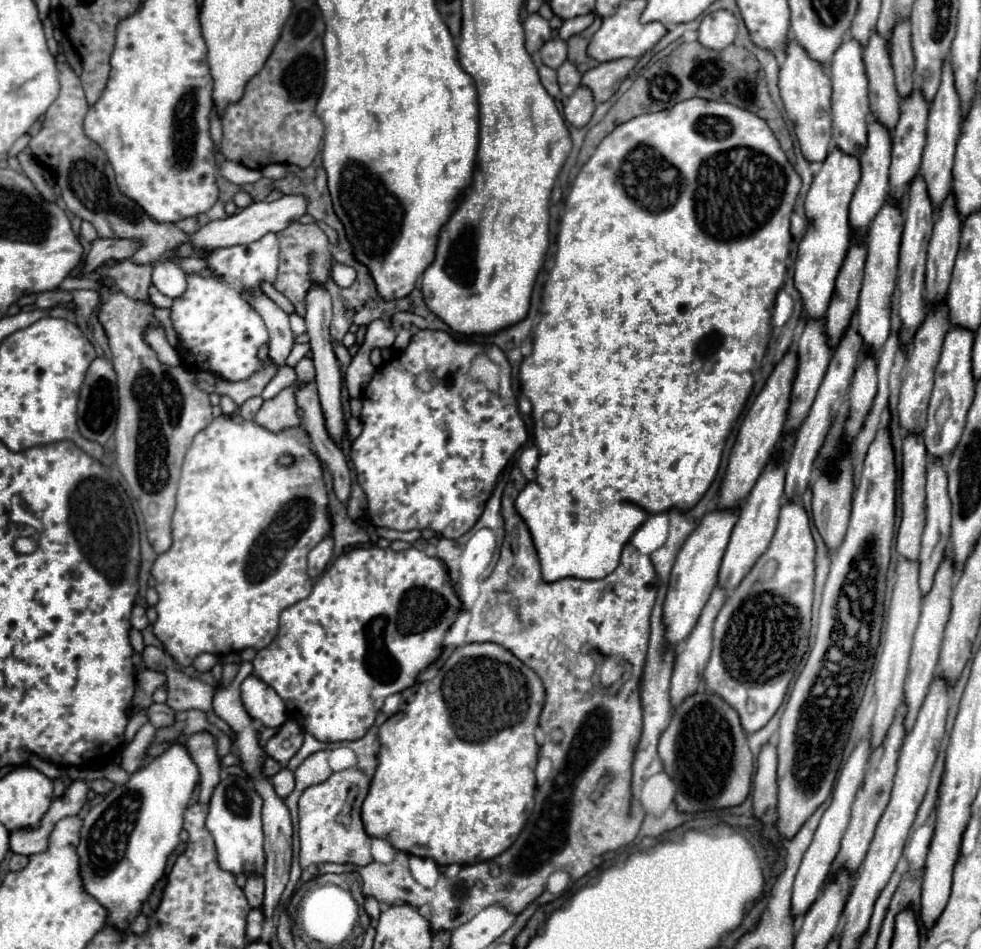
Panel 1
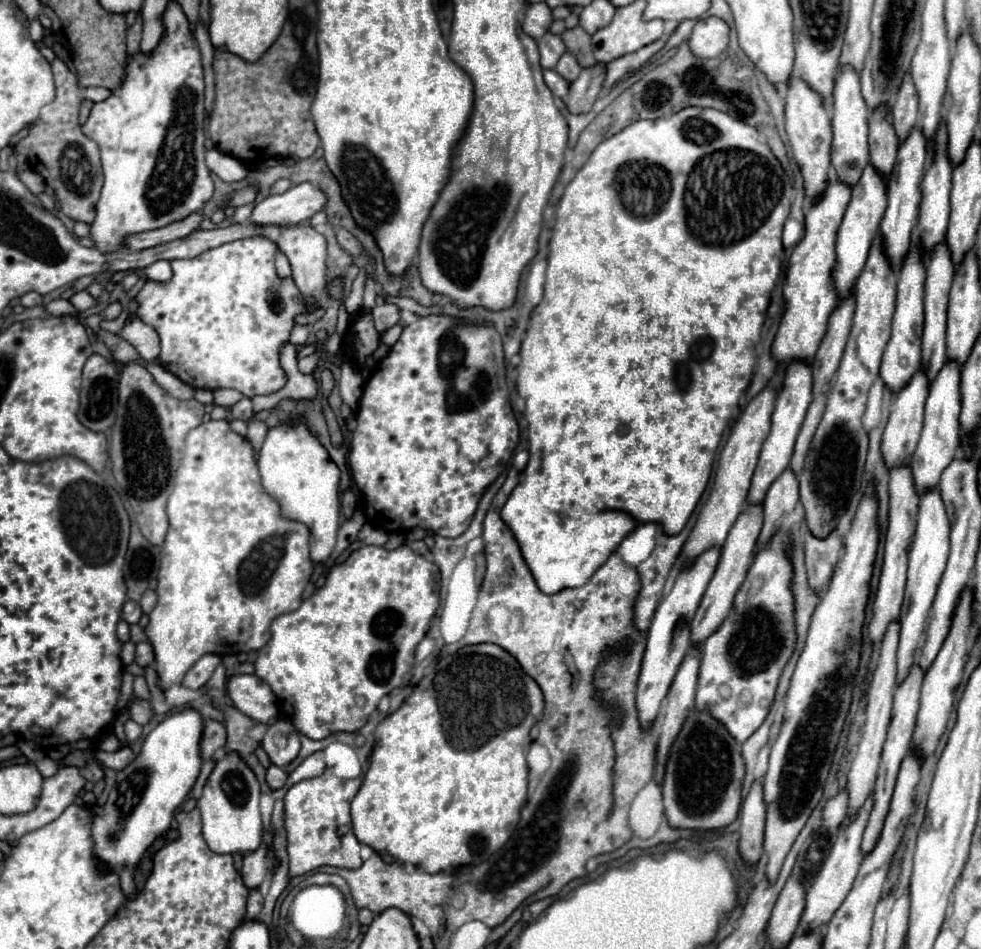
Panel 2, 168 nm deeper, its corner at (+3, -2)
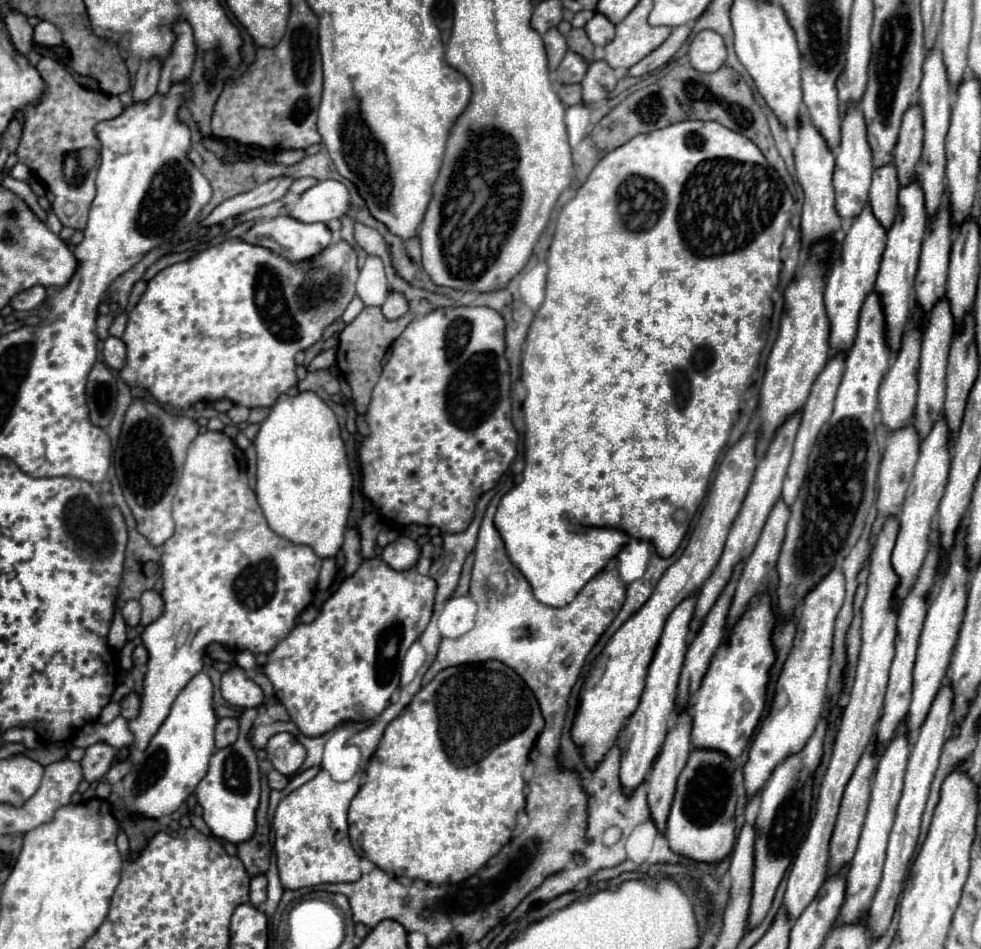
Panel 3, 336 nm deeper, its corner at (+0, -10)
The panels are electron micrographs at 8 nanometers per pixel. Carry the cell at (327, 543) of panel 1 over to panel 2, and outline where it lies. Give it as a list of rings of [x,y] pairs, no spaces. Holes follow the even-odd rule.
[[[291,424],[291,426],[277,426],[271,428],[267,434],[267,440],[263,448],[259,450],[259,472],[265,490],[281,504],[281,514],[285,518],[299,520],[311,528],[311,560],[313,566],[323,564],[329,554],[335,548],[337,530],[339,530],[339,468],[329,460],[327,450],[319,444],[319,440],[309,434],[309,430],[303,424]]]

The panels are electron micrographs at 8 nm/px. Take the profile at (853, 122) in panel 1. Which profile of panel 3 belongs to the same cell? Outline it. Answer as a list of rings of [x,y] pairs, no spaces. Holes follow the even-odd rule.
[[[856,104],[848,106],[848,112],[842,120],[842,142],[834,150],[836,168],[834,168],[834,190],[836,190],[836,212],[840,218],[856,218],[860,210],[868,204],[868,186],[872,180],[872,150],[866,138],[866,122]]]

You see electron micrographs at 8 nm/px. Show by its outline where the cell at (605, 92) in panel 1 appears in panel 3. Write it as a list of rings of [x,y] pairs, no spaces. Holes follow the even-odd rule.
[[[676,26],[662,46],[658,46],[652,54],[648,54],[644,60],[640,60],[636,66],[632,66],[626,74],[628,76],[642,76],[642,74],[648,74],[648,72],[664,66],[680,50],[680,46],[686,42],[690,32],[692,32],[692,26]]]

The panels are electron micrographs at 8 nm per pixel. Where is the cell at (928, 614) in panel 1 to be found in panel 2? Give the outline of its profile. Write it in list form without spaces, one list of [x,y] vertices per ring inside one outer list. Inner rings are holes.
[[[915,664],[915,666],[911,666],[909,676],[905,678],[905,682],[901,682],[895,688],[893,718],[891,718],[891,724],[889,724],[889,732],[887,732],[887,740],[885,740],[883,756],[881,756],[881,764],[879,764],[879,774],[877,774],[877,782],[875,782],[875,806],[873,806],[869,824],[867,824],[865,834],[863,834],[863,844],[861,844],[863,852],[873,850],[873,846],[875,846],[875,842],[879,838],[879,832],[883,828],[883,820],[885,820],[885,816],[889,812],[889,802],[891,802],[891,794],[893,794],[893,788],[895,788],[895,780],[897,780],[901,760],[911,750],[911,738],[913,738],[913,730],[915,730],[915,718],[917,718],[917,712],[919,712],[919,696],[921,696],[923,678],[925,678],[925,672],[921,670],[919,664]]]

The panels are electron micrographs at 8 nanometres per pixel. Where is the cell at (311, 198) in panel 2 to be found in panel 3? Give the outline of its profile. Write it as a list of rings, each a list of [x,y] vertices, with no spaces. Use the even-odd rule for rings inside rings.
[[[322,180],[302,194],[300,204],[292,206],[288,214],[302,222],[328,222],[342,218],[350,210],[350,192],[338,180]]]

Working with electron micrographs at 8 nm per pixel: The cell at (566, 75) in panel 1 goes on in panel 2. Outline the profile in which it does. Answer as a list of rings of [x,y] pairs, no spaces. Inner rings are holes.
[[[565,52],[565,54],[561,56],[561,60],[557,62],[555,70],[557,70],[557,72],[559,72],[567,82],[577,80],[577,76],[579,76],[579,72],[581,72],[581,68],[579,68],[577,60],[575,60],[575,58],[573,58],[573,54],[569,54],[569,52]]]

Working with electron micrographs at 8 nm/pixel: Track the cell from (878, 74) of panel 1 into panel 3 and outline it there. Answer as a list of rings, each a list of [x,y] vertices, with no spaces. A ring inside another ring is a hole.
[[[892,164],[876,168],[870,186],[870,208],[882,228],[890,230],[900,206],[898,206],[898,176]]]

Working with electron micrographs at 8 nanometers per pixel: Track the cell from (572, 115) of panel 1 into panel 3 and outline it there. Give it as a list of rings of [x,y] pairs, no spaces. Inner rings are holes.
[[[592,62],[586,78],[582,80],[582,96],[586,104],[592,102],[600,102],[604,98],[608,98],[608,94],[616,88],[616,72],[604,62]]]

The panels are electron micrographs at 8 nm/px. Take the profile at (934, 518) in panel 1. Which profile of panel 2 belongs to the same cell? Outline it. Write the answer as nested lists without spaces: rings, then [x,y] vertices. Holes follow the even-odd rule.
[[[933,488],[921,494],[917,530],[915,530],[913,544],[909,550],[909,572],[907,572],[905,600],[901,608],[901,642],[899,642],[899,652],[897,652],[897,682],[901,682],[909,674],[909,668],[915,664],[919,642],[925,632],[927,616],[933,604],[933,594],[937,592],[937,582],[941,580],[947,558],[949,558],[949,518],[945,512],[945,504],[941,502],[939,490]]]

